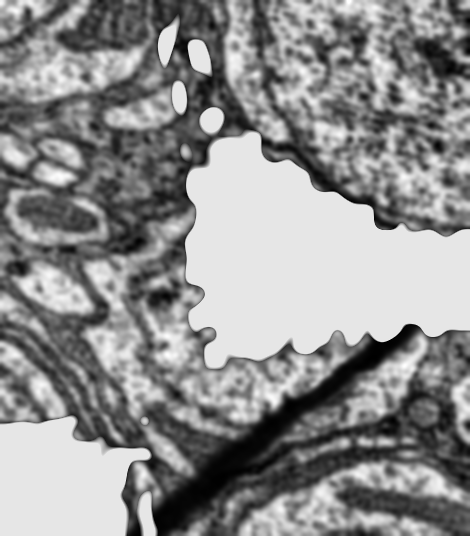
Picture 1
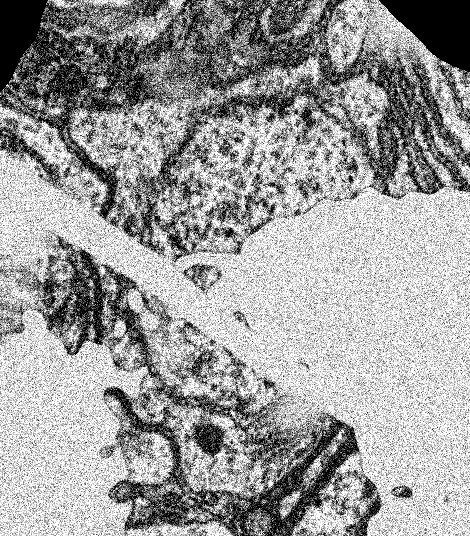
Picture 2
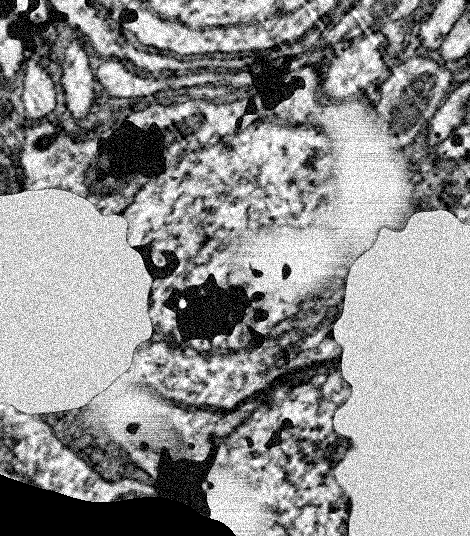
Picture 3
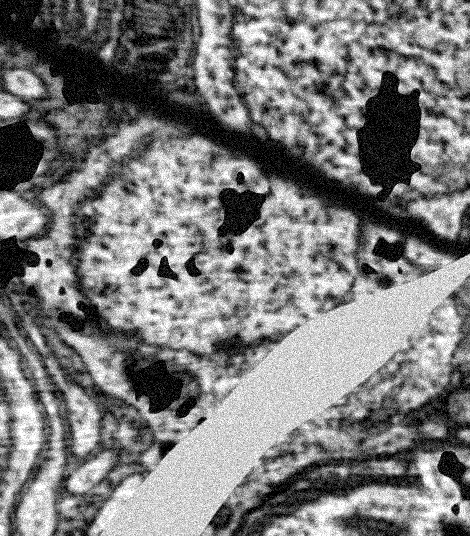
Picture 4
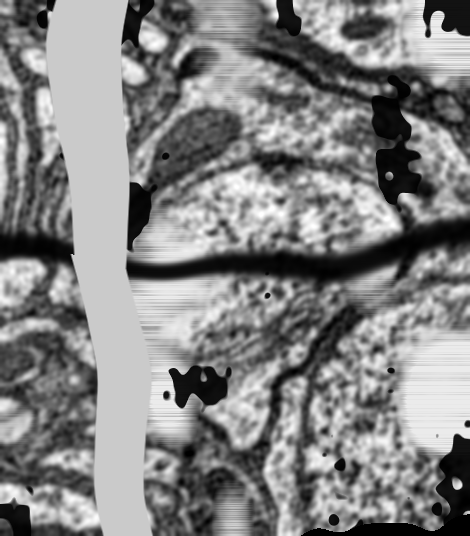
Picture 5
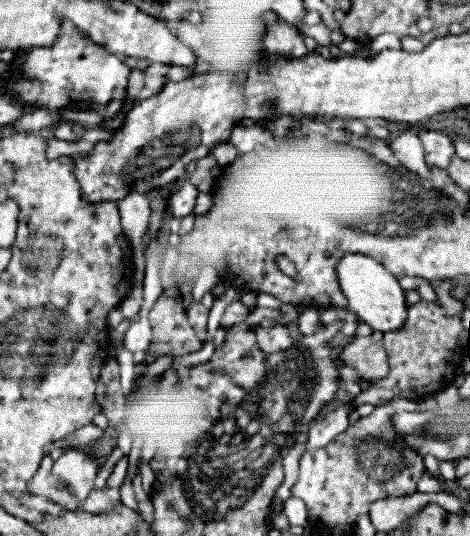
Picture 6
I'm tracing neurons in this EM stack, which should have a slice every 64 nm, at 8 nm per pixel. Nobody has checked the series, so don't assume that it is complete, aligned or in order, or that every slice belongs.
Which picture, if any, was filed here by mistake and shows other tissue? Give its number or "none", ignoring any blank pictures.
6

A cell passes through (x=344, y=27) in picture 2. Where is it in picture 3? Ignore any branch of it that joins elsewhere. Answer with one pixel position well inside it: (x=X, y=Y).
(x=351, y=71)

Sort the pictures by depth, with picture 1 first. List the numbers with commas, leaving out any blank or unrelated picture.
1, 3, 5, 4, 2

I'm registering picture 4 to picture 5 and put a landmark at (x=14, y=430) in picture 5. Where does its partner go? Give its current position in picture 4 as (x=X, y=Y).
(x=33, y=86)

